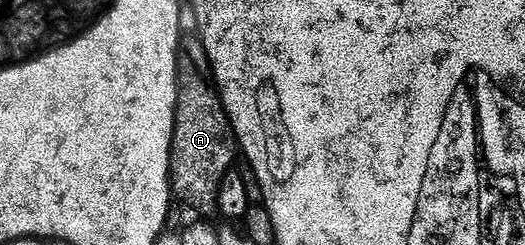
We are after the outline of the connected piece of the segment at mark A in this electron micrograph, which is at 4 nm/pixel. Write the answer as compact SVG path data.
M185 37L180 52L180 96L176 101L176 131L172 137L172 192L192 210L201 210L201 215L213 213L216 210L216 201L220 192L220 181L233 169L232 162L238 158L238 143L236 131L232 128L232 120L224 111L224 102L215 89L210 88L209 79L205 71L209 69L208 55L199 41Z

